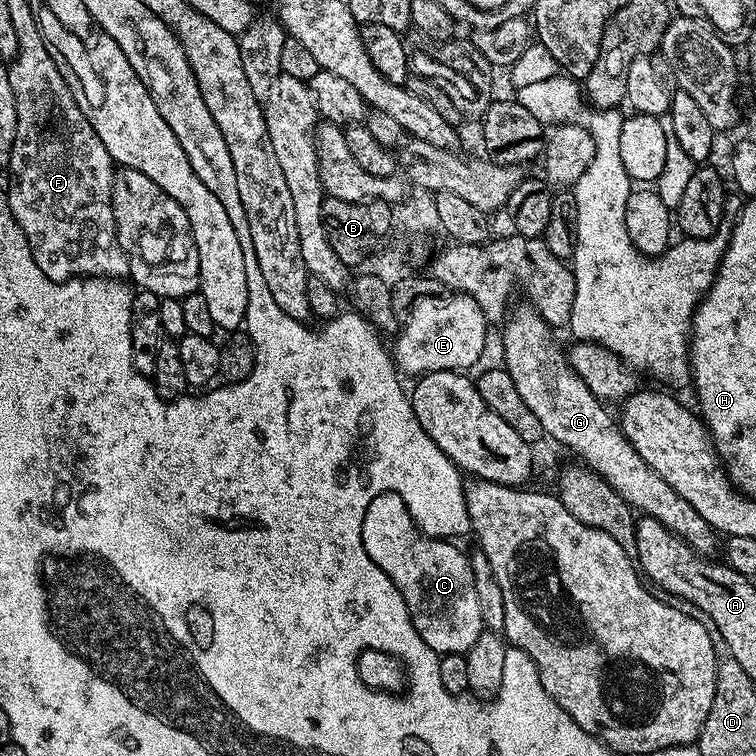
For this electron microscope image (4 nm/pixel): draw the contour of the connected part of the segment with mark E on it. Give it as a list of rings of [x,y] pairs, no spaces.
[[[449,291],[446,296],[431,296],[414,302],[414,306],[408,311],[402,327],[395,337],[396,352],[394,348],[394,364],[405,377],[419,378],[425,372],[437,372],[438,370],[450,370],[458,372],[461,370],[472,370],[480,360],[484,347],[488,344],[488,328],[490,321],[482,314],[478,302],[470,298],[467,292]]]

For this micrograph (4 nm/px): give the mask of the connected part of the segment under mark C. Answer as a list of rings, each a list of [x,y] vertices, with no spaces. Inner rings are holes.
[[[404,532],[404,568],[387,568],[384,573],[400,589],[408,607],[412,625],[417,634],[441,657],[446,655],[465,655],[480,635],[486,631],[482,622],[482,609],[478,603],[478,589],[474,586],[474,570],[468,556],[455,548],[455,543],[440,538],[425,536],[423,532]]]

